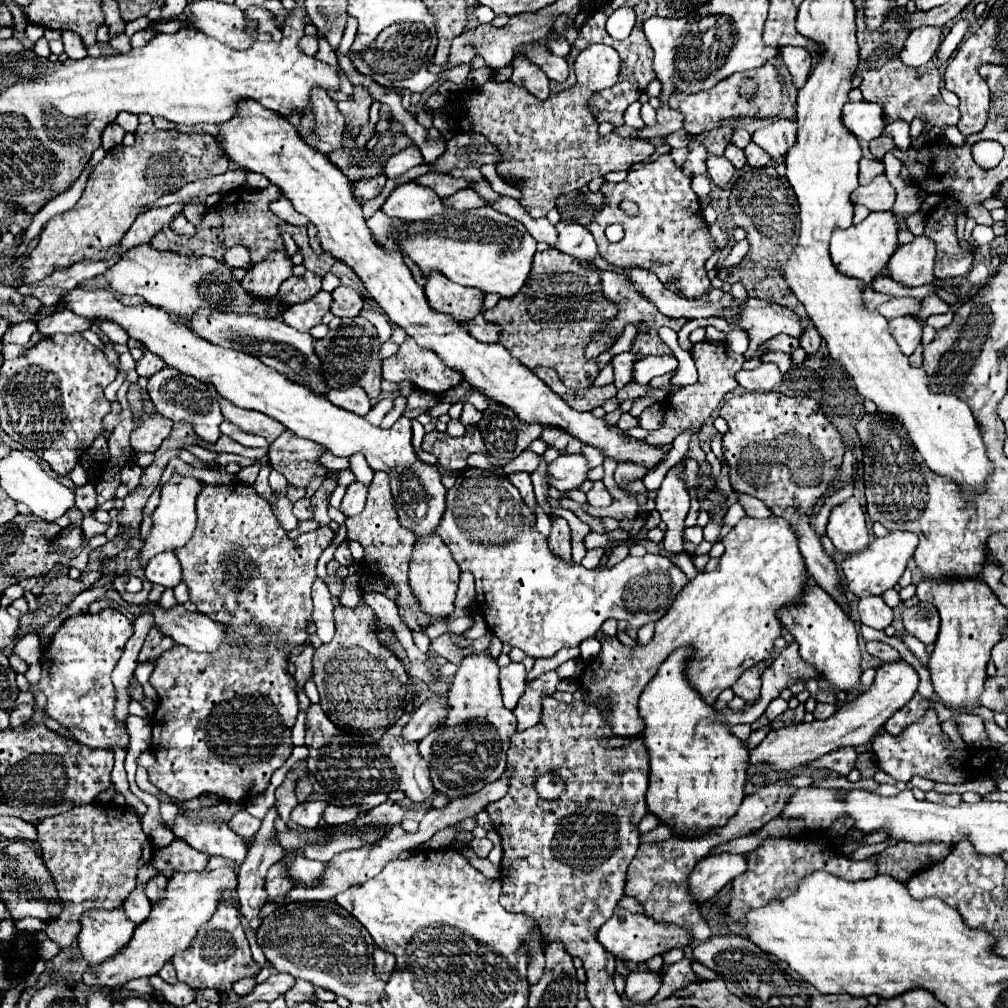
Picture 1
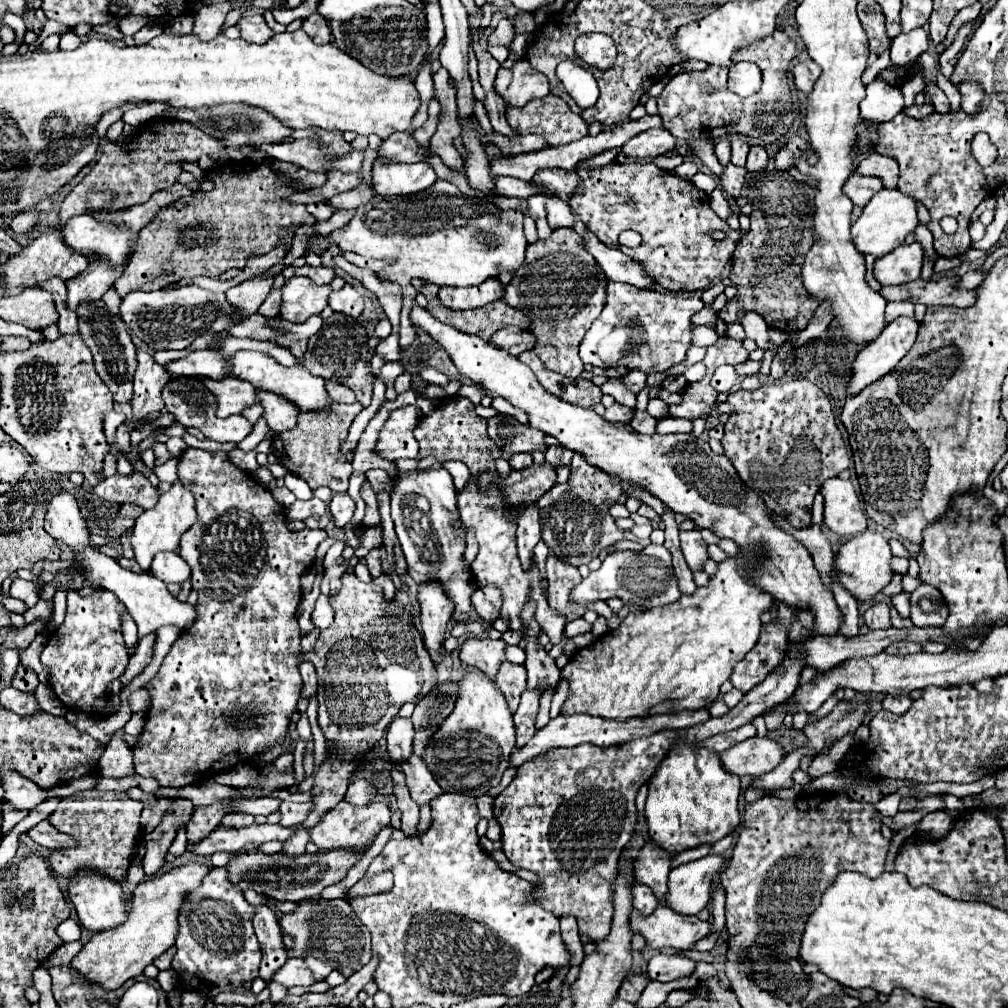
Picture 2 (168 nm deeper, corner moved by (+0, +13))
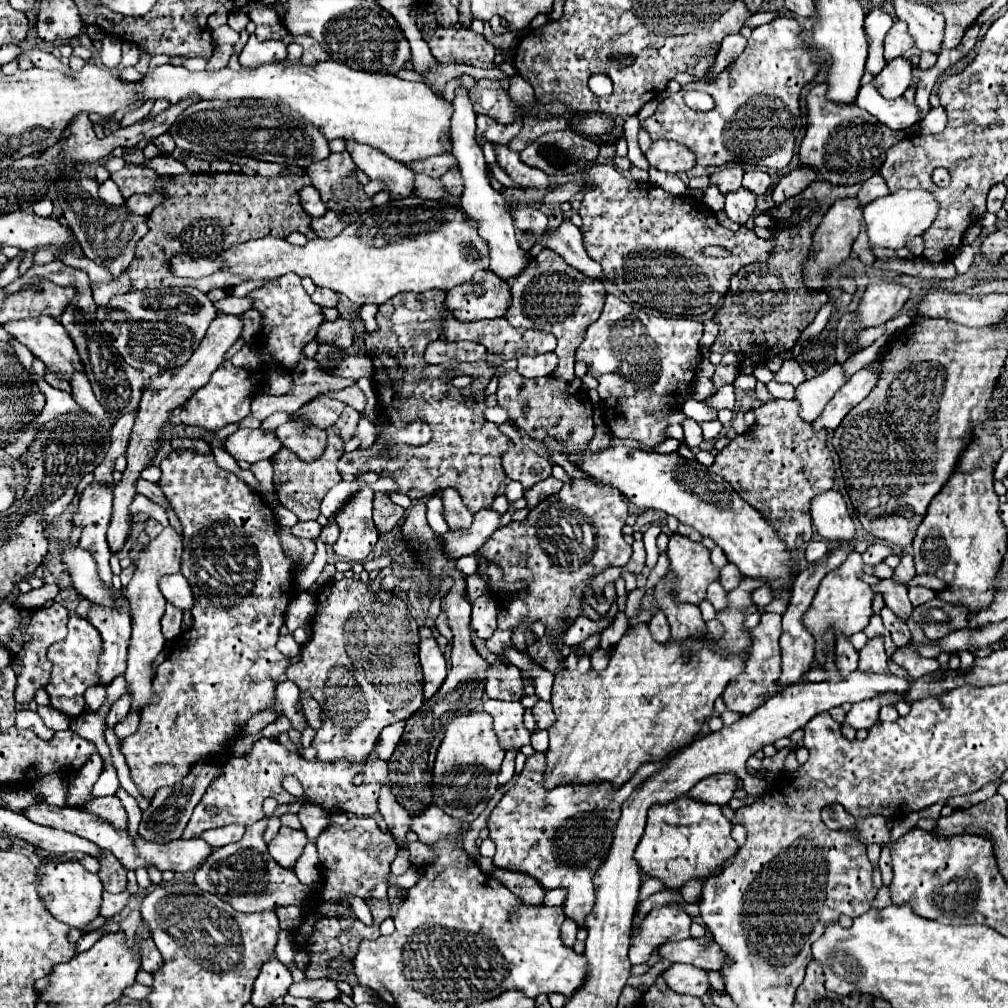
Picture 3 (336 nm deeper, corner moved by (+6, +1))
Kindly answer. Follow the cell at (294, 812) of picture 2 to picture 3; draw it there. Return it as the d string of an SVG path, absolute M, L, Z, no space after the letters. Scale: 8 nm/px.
M282 826L278 836L268 844L270 856L284 868L294 868L294 864L298 862L302 848L306 846L308 838L304 834L304 830L292 830L288 826Z

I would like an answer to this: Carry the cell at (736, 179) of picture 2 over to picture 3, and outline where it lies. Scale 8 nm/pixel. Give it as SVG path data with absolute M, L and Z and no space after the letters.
M740 188L738 192L730 192L726 196L724 212L732 222L738 222L740 226L748 224L748 220L754 216L756 210L756 194Z

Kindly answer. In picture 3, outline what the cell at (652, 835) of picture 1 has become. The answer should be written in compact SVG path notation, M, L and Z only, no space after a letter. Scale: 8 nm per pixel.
M712 936L702 938L686 938L680 942L666 942L658 948L658 952L668 958L672 964L692 964L704 970L720 970L728 960L724 960L724 952L720 952L718 944Z

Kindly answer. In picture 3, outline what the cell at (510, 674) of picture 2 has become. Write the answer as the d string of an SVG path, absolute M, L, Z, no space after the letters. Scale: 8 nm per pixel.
M486 700L484 712L494 718L494 732L504 750L530 744L530 734L524 726L524 706L520 702L502 702L502 700Z

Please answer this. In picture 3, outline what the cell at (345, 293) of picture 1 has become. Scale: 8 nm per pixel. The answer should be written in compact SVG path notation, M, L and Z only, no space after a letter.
M338 318L334 322L324 322L320 326L320 332L316 334L318 344L336 344L336 348L346 350L352 346L352 330L350 322L344 318Z

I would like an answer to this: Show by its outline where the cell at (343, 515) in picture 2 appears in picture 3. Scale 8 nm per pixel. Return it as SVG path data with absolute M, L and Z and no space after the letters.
M332 522L332 524L328 524L326 528L322 528L322 532L320 532L320 540L324 542L324 544L334 544L336 540L338 540L338 534L340 534L340 528Z

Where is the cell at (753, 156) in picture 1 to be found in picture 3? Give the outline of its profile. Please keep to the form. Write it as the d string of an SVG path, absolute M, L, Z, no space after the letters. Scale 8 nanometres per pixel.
M746 168L744 172L744 180L742 180L742 186L754 194L764 194L772 184L772 178L760 170L760 168Z

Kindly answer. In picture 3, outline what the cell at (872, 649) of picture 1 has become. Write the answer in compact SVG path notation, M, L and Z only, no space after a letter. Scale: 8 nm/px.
M902 646L894 652L892 660L902 666L912 678L920 678L926 676L928 672L936 672L936 668L940 668L940 662L936 658L924 658L920 656L920 652L914 646Z

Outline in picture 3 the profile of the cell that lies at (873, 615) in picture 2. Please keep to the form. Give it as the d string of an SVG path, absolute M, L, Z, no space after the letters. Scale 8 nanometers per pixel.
M880 636L868 640L868 644L860 650L860 672L890 672L888 656L884 652L884 640Z

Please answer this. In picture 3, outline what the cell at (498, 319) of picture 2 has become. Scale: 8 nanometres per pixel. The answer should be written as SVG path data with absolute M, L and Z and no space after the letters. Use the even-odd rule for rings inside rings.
M404 292L388 300L378 308L376 334L364 332L366 354L372 358L376 374L372 376L374 388L378 394L378 420L404 428L414 418L426 418L432 426L432 440L426 446L408 446L396 444L384 446L382 438L374 440L368 448L358 448L338 462L340 474L364 474L376 472L380 476L390 476L398 488L394 492L408 494L412 500L422 500L432 496L438 490L454 488L466 508L476 514L480 508L490 508L494 494L498 492L502 480L506 478L502 470L502 456L508 450L510 438L498 430L498 424L484 418L484 390L494 376L490 362L484 358L480 362L450 362L444 366L430 366L424 362L424 350L430 342L478 342L486 346L488 354L502 356L502 362L516 360L520 356L536 356L554 352L556 338L554 334L540 330L514 328L506 318L480 320L480 322L460 322L456 320L444 304L446 292ZM456 376L472 376L474 382L468 388L456 388L450 384ZM462 392L472 392L480 396L480 402L474 408L466 408L462 402Z

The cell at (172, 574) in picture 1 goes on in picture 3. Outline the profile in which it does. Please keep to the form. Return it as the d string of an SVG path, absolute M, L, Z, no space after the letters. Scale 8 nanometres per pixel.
M182 574L164 576L160 580L160 590L162 590L166 602L170 602L172 606L176 606L182 612L190 610L192 604L194 604L194 596L192 596L190 584L188 584L188 580Z

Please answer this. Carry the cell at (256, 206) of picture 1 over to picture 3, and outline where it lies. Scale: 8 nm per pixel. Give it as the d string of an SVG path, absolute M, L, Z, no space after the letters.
M126 164L120 172L112 174L112 180L118 184L124 200L134 194L152 194L162 192L164 202L152 210L148 216L148 234L140 238L136 244L134 260L128 266L128 276L132 278L132 290L144 288L168 288L168 286L196 286L202 292L210 292L214 288L228 290L242 280L234 276L230 270L220 270L202 280L186 280L176 278L168 270L168 260L176 254L186 254L190 258L200 256L218 256L230 246L244 244L252 238L264 236L288 236L292 232L302 232L306 236L314 236L310 230L310 216L300 206L298 190L310 184L308 176L274 176L264 178L260 174L246 176L236 172L226 174L192 174L184 172L174 176L172 180L160 180L154 170Z

